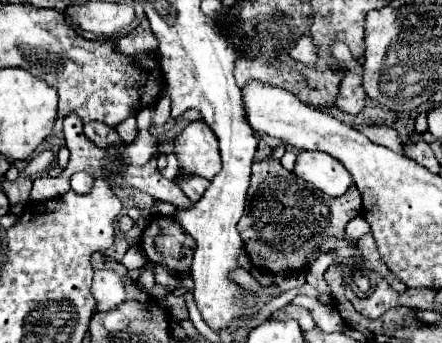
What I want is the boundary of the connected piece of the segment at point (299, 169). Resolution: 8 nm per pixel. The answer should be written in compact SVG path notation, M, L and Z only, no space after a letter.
M301 151L293 173L329 197L341 197L353 185L353 177L341 161L323 151Z

